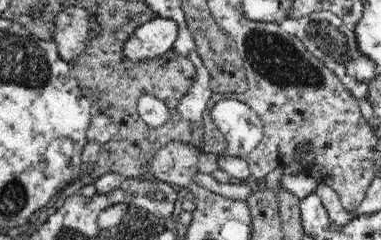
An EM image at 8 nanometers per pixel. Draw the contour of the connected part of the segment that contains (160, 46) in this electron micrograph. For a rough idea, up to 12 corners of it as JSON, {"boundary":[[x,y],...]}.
{"boundary":[[160,16],[126,39],[132,62],[162,56],[178,37],[178,23]]}

